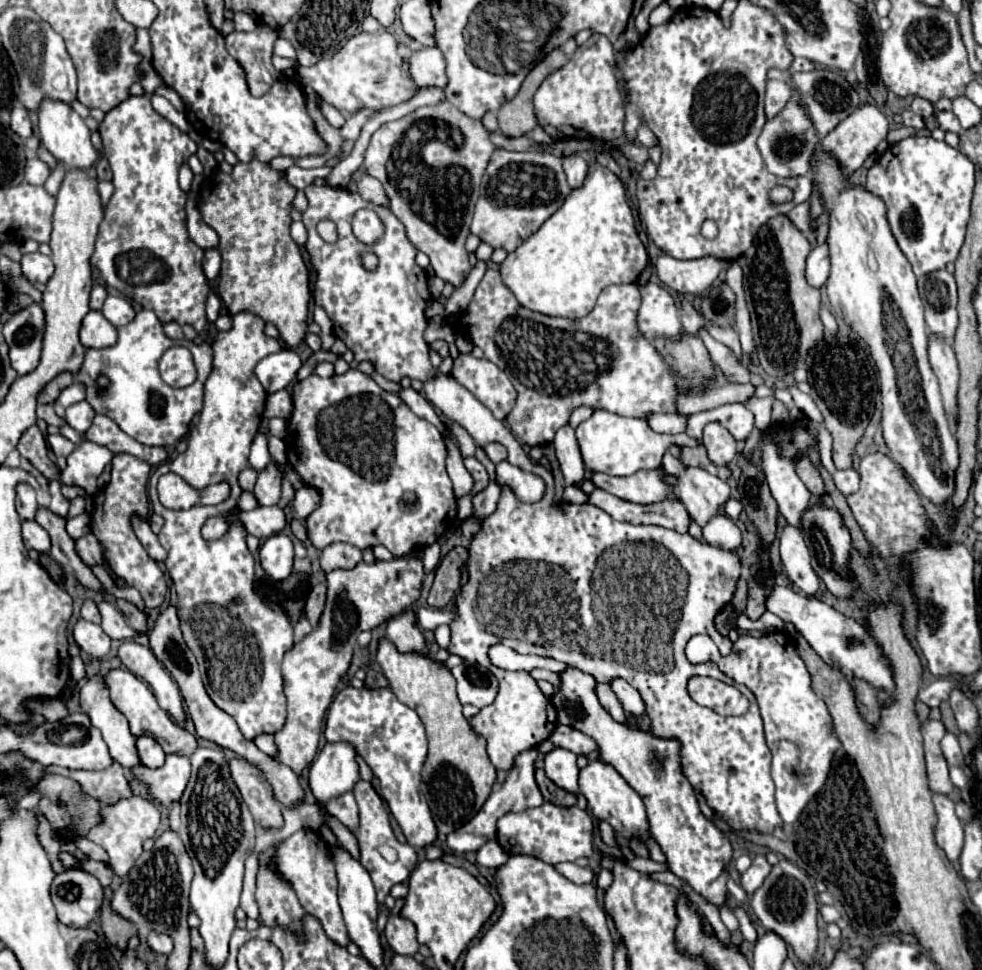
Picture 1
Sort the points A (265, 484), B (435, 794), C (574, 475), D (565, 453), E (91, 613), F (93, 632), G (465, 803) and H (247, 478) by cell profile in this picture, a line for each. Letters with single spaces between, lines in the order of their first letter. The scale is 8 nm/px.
A
B G
C D
E
F
H

